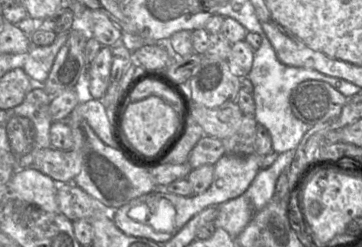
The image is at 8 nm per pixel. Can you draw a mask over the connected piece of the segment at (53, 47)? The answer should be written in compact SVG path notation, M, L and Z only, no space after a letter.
M59 33L52 44L41 47L32 46L28 53L19 60L24 72L36 86L43 88L55 57L66 40L67 33Z

